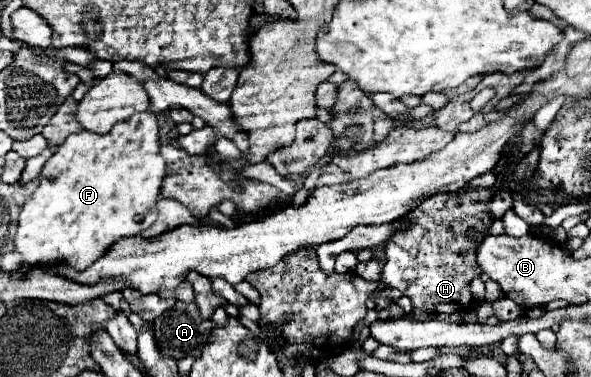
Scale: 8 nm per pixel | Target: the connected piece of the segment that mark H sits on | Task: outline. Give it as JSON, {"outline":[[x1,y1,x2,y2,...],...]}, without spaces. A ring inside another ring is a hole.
{"outline":[[472,188,462,192,462,196,456,194,434,194,426,198,418,208,414,208,410,214,406,214,400,222,400,228,392,234,392,238,386,242,386,264,382,268,382,282,390,288,398,288,404,296,412,300,412,306,424,308,428,312,464,312,472,308,472,294,468,290,468,284,472,278,480,276,480,266,476,262,476,246,480,240,472,240,466,236,468,228,476,230,488,230,492,224,492,218,488,214,486,202,492,200,490,190,486,188]]}

